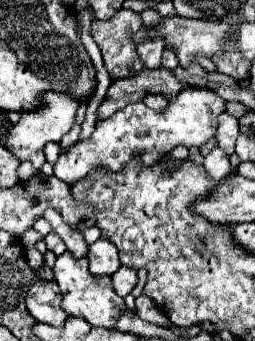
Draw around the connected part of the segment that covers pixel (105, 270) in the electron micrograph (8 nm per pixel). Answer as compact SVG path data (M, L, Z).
M98 239L88 249L88 261L90 261L90 273L92 275L112 275L120 267L118 251L108 239Z

